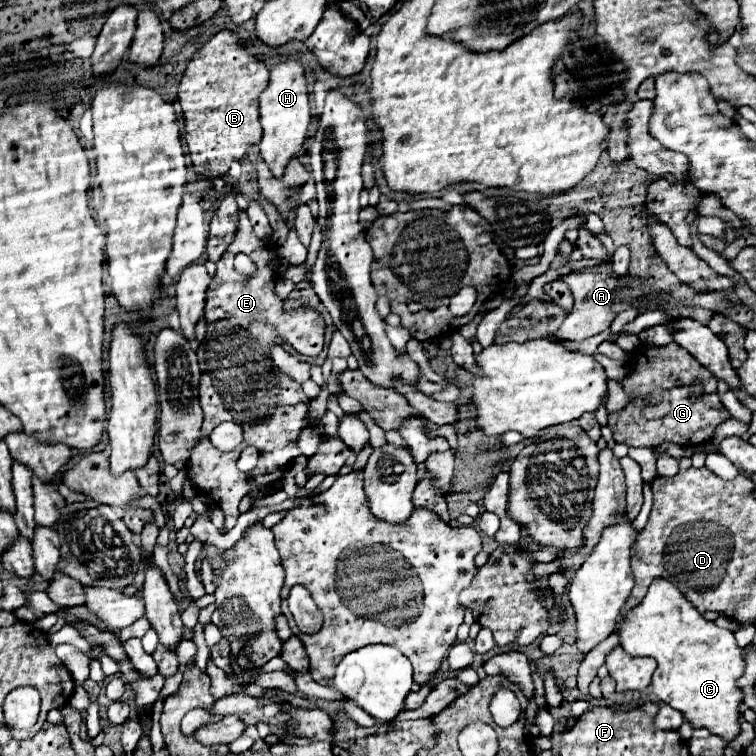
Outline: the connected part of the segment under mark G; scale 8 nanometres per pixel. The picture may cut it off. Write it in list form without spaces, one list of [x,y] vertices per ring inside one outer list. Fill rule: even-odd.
[[[676,342],[634,352],[630,370],[620,384],[630,400],[620,412],[608,414],[608,426],[614,432],[614,440],[628,446],[654,448],[662,442],[702,444],[712,438],[712,432],[720,422],[730,418],[716,394],[716,378]],[[640,404],[646,406],[640,408]]]

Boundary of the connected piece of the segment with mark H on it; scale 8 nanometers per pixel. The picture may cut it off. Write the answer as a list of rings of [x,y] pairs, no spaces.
[[[286,58],[284,62],[272,68],[270,84],[260,94],[260,122],[264,128],[264,136],[258,144],[258,150],[274,176],[282,176],[286,162],[292,156],[298,156],[308,132],[310,118],[312,114],[310,114],[310,98],[308,98],[304,66],[298,58]]]

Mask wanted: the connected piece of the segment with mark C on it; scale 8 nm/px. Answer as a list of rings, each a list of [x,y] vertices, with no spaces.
[[[656,578],[644,600],[630,608],[630,612],[620,618],[616,626],[616,634],[620,638],[620,646],[630,656],[650,656],[658,662],[656,672],[652,676],[652,692],[672,708],[684,712],[686,718],[702,718],[702,728],[708,728],[712,734],[722,736],[726,742],[730,742],[740,732],[740,702],[742,692],[736,686],[736,678],[744,672],[744,658],[742,648],[736,644],[734,634],[730,630],[724,630],[716,626],[716,622],[706,620],[696,608],[692,608],[692,602],[686,600],[686,596],[668,580]]]

